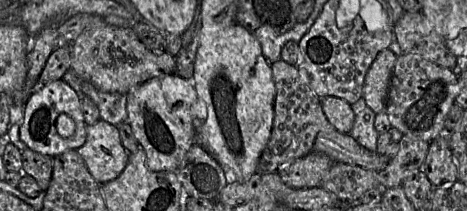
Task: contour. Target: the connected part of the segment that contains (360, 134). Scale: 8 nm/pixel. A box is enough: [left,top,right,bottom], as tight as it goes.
[349,97,379,151]

